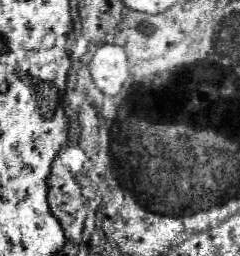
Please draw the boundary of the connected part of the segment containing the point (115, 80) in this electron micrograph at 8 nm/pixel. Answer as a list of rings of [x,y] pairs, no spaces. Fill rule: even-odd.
[[[117,44],[99,46],[93,60],[89,62],[89,70],[95,80],[95,86],[101,92],[109,96],[119,94],[129,76],[129,62],[125,50]]]

